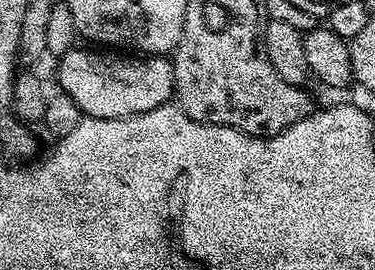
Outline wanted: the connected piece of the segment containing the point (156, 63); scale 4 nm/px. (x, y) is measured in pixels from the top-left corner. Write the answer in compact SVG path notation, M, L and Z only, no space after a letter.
M77 46L59 57L59 89L77 102L84 116L122 118L145 113L173 97L173 66L167 57L139 56Z

